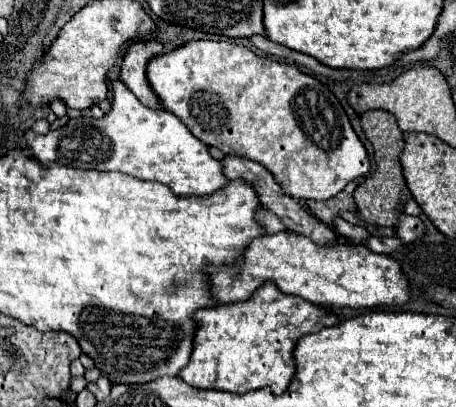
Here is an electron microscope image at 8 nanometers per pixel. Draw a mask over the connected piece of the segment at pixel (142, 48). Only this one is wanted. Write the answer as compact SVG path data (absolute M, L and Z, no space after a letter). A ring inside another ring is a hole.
M154 38L148 40L140 40L134 42L122 60L122 68L120 68L120 80L130 88L130 92L134 92L134 96L150 106L150 108L160 108L160 100L156 100L156 94L148 88L148 80L146 80L146 64L150 58L162 54L162 44Z

